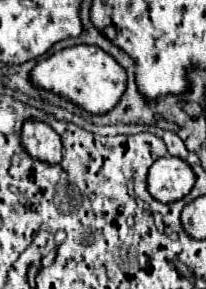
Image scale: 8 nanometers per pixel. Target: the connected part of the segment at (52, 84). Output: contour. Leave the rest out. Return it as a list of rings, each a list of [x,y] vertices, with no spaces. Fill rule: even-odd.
[[[80,44],[80,46],[64,48],[56,54],[52,54],[50,58],[38,62],[30,72],[30,82],[34,88],[50,90],[60,96],[64,94],[70,102],[74,102],[76,106],[80,106],[82,110],[86,110],[90,114],[106,114],[118,104],[122,92],[126,90],[127,77],[124,68],[102,48],[90,46],[90,44]],[[82,76],[84,78],[98,76],[98,78],[86,78],[86,82],[82,82]],[[56,90],[64,90],[64,92],[56,92]]]

